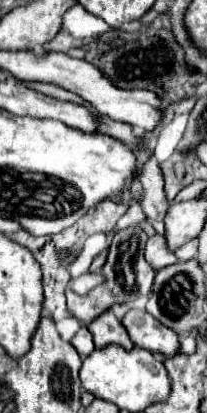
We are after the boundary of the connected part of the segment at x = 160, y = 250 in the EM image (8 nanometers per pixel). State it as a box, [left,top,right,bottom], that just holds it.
[145,237,177,269]

